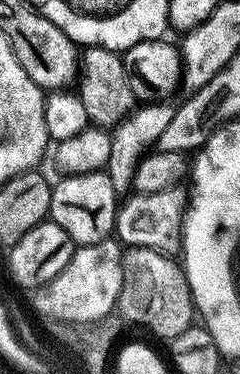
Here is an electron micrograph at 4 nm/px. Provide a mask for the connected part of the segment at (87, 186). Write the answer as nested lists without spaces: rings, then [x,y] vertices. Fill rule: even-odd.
[[[105,170],[88,172],[83,175],[67,175],[58,179],[52,187],[49,218],[78,247],[96,245],[115,234],[114,223],[118,219],[120,196],[113,191],[112,181]]]

